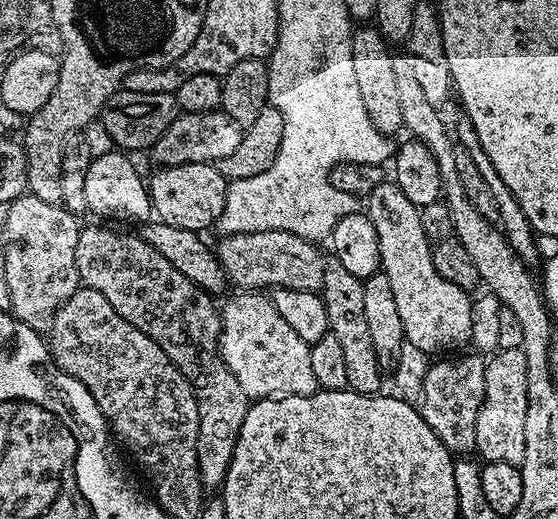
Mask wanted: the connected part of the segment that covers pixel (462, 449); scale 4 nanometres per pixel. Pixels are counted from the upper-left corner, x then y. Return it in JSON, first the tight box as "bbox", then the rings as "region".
{"bbox":[420,354,487,453],"region":[[[481,354],[462,355],[459,359],[442,357],[431,362],[423,381],[420,410],[424,421],[440,437],[440,441],[451,453],[470,453],[474,451],[476,433],[474,415],[482,402],[482,382],[486,372],[487,360]]]}

